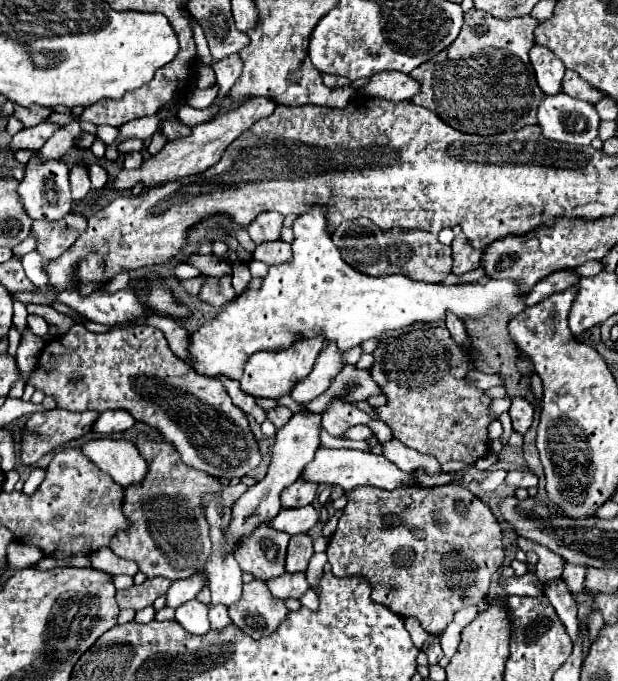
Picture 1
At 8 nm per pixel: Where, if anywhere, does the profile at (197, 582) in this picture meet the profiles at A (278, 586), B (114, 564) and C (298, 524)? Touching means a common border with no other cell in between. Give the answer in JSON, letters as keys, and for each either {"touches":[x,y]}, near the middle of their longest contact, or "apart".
{"A":"apart","B":"apart","C":"apart"}

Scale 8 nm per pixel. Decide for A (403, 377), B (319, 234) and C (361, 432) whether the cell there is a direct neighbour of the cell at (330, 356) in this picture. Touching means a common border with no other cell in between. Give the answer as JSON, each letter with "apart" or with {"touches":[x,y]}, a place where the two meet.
{"A":"apart","B":{"touches":[335,345]},"C":"apart"}

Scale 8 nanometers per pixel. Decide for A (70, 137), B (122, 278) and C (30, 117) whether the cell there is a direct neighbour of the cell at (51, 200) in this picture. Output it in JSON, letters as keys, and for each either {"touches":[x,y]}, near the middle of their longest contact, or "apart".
{"A":{"touches":[48,159]},"B":"apart","C":"apart"}

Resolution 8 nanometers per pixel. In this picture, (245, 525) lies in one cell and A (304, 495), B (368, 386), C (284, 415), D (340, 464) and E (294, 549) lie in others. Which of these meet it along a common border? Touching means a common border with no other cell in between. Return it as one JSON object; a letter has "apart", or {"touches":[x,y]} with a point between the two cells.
{"A":{"touches":[285,488]},"B":{"touches":[312,411]},"C":{"touches":[285,422]},"D":{"touches":[309,462]},"E":"apart"}

